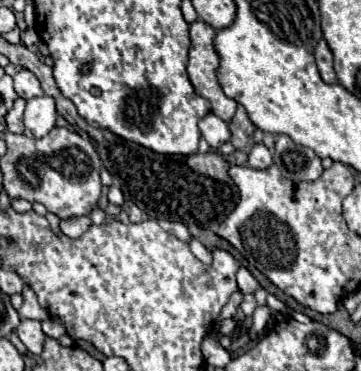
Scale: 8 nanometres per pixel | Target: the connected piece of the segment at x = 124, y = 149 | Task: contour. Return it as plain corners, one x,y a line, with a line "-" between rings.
96,128
88,132
88,138
96,148
104,168
108,168
108,172
112,174
114,184
118,184
124,192
124,198
132,200
150,218
178,220
184,222
188,228
198,226
216,232
240,200
236,184
228,176
228,168
232,164
224,160
224,156
218,152
164,156
140,144
128,142
112,132

